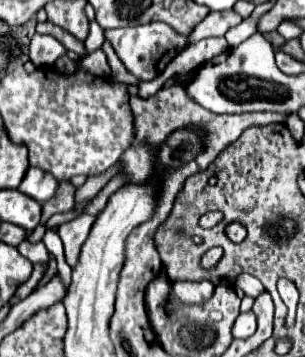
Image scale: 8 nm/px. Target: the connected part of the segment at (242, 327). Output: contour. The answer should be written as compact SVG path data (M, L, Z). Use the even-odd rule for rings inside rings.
M250 310L250 312L242 312L234 326L232 326L232 336L234 338L248 338L256 332L256 314Z

